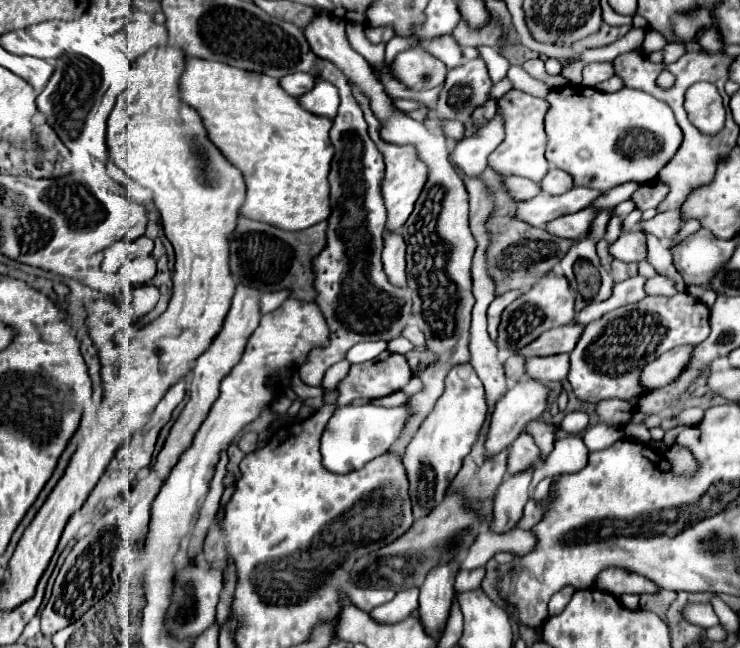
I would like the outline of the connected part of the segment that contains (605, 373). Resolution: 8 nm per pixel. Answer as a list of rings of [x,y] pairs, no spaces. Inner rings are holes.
[[[676,294],[676,296],[646,296],[636,304],[622,306],[618,310],[612,310],[604,314],[602,318],[590,322],[584,326],[584,332],[576,344],[576,348],[570,354],[570,368],[568,370],[568,382],[574,390],[574,394],[584,402],[600,402],[608,398],[620,398],[620,400],[632,400],[644,396],[648,390],[640,386],[640,374],[644,364],[656,360],[666,350],[672,350],[680,344],[700,344],[708,338],[708,308],[690,294]]]

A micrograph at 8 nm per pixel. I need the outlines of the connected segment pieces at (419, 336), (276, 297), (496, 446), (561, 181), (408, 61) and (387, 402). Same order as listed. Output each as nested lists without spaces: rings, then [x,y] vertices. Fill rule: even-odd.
[[[406,326],[406,328],[402,330],[402,336],[408,338],[414,346],[424,346],[424,334],[420,332],[418,326]]]
[[[268,292],[260,298],[260,312],[262,314],[268,314],[272,310],[276,310],[284,300],[286,300],[288,292]]]
[[[522,380],[516,382],[498,402],[496,408],[490,416],[488,422],[488,434],[486,434],[486,442],[484,442],[484,450],[488,456],[494,456],[498,452],[502,452],[504,448],[508,448],[508,444],[512,444],[512,440],[516,440],[516,436],[524,430],[526,422],[536,420],[544,410],[546,410],[546,396],[548,396],[548,388],[542,382],[536,380]]]
[[[548,170],[548,174],[540,182],[540,188],[546,194],[564,194],[572,186],[574,186],[572,178],[568,174],[564,174],[564,170]]]
[[[420,48],[398,54],[392,62],[392,72],[410,88],[436,88],[444,84],[446,64]]]
[[[396,392],[396,394],[390,394],[390,396],[386,396],[386,398],[380,398],[380,400],[372,400],[372,404],[374,406],[400,406],[400,404],[404,404],[408,400],[408,396],[406,394],[402,394],[402,392]]]

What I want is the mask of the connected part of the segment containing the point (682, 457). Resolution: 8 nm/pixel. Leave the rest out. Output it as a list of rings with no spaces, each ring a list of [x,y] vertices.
[[[672,446],[664,456],[670,460],[672,470],[674,470],[676,474],[682,474],[682,472],[694,472],[694,470],[698,468],[696,460],[692,458],[692,454],[690,454],[686,448]]]

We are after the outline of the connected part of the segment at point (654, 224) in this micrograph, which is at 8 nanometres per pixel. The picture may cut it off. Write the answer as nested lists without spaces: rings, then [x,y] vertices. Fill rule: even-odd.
[[[678,210],[662,212],[662,214],[656,214],[652,220],[640,220],[638,222],[642,232],[654,234],[656,238],[672,238],[678,232],[680,224],[682,224],[682,220],[680,220]]]

